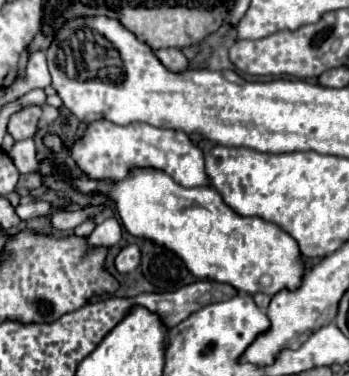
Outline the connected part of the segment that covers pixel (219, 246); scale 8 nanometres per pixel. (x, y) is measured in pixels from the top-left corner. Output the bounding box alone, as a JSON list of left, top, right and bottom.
[36,156,304,296]

